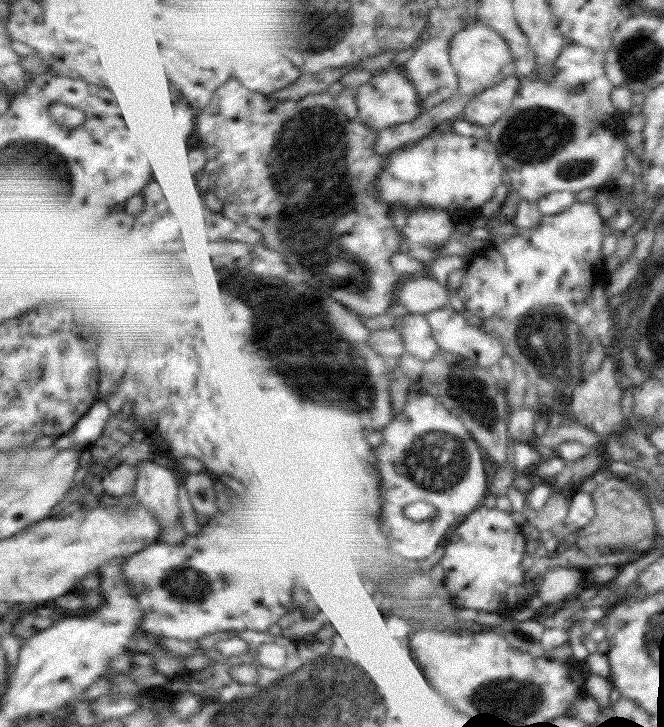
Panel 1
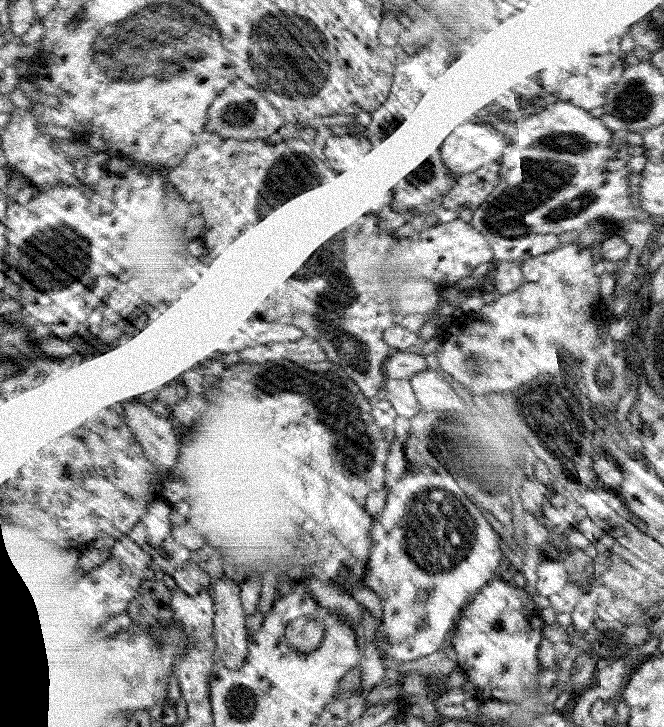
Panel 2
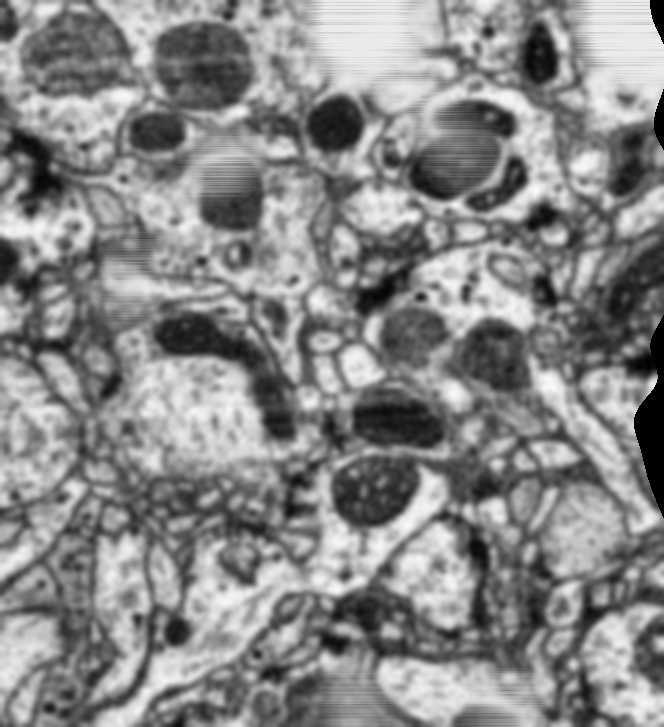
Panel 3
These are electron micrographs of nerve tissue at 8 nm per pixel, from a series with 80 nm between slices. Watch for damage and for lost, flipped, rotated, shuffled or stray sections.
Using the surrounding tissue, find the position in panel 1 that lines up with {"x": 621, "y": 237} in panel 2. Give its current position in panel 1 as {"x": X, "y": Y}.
{"x": 631, "y": 206}

